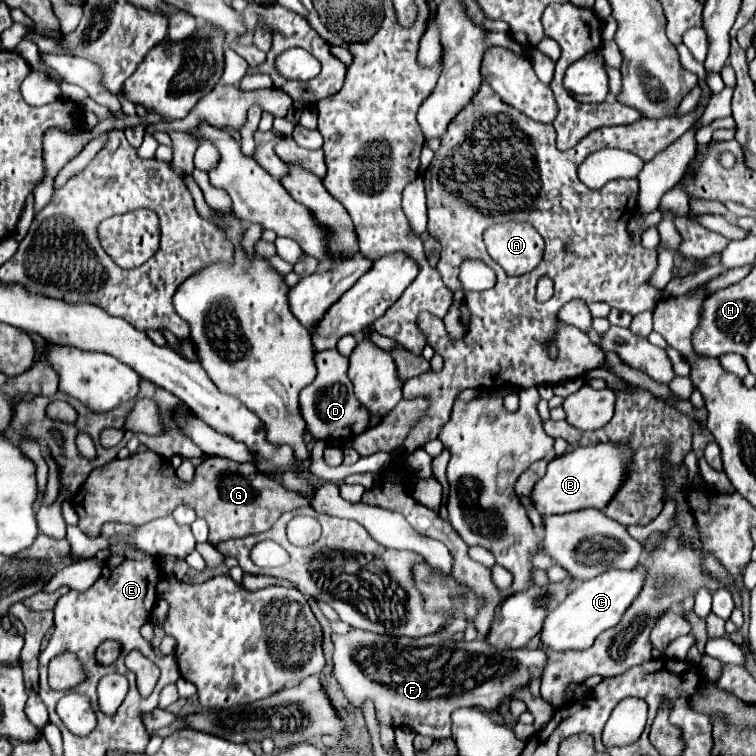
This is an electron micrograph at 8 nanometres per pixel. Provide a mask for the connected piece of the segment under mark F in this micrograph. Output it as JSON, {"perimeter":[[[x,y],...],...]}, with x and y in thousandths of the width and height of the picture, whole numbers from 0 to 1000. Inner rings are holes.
{"perimeter":[[[463,831],[458,839],[439,839],[439,894],[466,934],[479,939],[484,926],[495,929],[497,955],[540,960],[569,976],[595,974],[595,944],[606,937],[635,937],[653,942],[680,913],[701,902],[698,884],[722,878],[717,857],[656,860],[643,847],[601,849],[593,844],[521,844]]]}

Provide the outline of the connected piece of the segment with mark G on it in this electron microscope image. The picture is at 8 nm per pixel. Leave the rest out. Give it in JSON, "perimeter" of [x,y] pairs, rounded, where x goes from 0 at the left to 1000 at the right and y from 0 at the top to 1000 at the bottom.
{"perimeter":[[[188,595],[167,608],[153,606],[140,616],[127,619],[95,664],[106,685],[103,696],[116,712],[130,712],[135,706],[135,693],[140,690],[188,696],[204,685],[228,680],[238,667],[254,669],[262,685],[272,688],[278,698],[275,714],[286,722],[294,714],[352,704],[376,677],[407,669],[407,661],[394,656],[394,651],[373,646],[373,640],[357,635],[328,611],[317,614],[294,603],[272,603],[259,616],[257,635],[243,638],[233,630],[233,622],[220,611],[220,606],[201,595]]]}

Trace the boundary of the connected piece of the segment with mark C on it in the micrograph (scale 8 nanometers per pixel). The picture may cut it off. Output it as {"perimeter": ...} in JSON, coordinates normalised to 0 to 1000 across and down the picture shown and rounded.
{"perimeter":[[[841,749],[839,754],[815,754],[799,757],[783,767],[767,770],[765,778],[759,778],[751,791],[725,812],[720,831],[717,831],[717,847],[722,857],[730,860],[775,860],[780,852],[786,852],[788,841],[804,831],[812,831],[817,820],[825,815],[828,804],[839,796],[844,783],[849,780],[849,772],[854,767],[854,751]]]}

